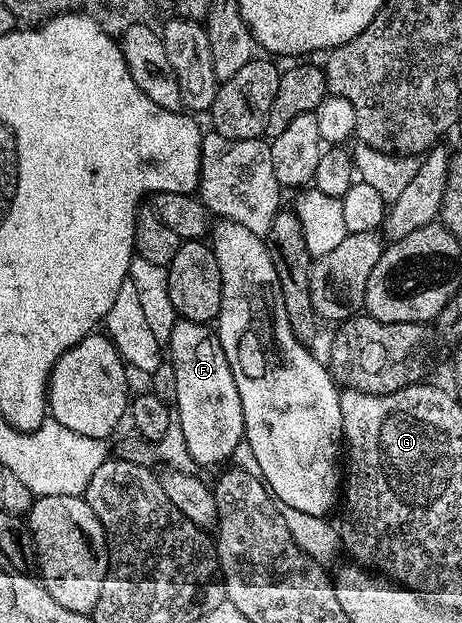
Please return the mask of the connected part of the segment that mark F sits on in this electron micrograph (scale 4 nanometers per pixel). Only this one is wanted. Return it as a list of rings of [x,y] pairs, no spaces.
[[[176,320],[168,341],[177,380],[175,415],[181,425],[190,460],[213,465],[232,458],[244,440],[243,409],[234,375],[216,332],[204,322]]]

